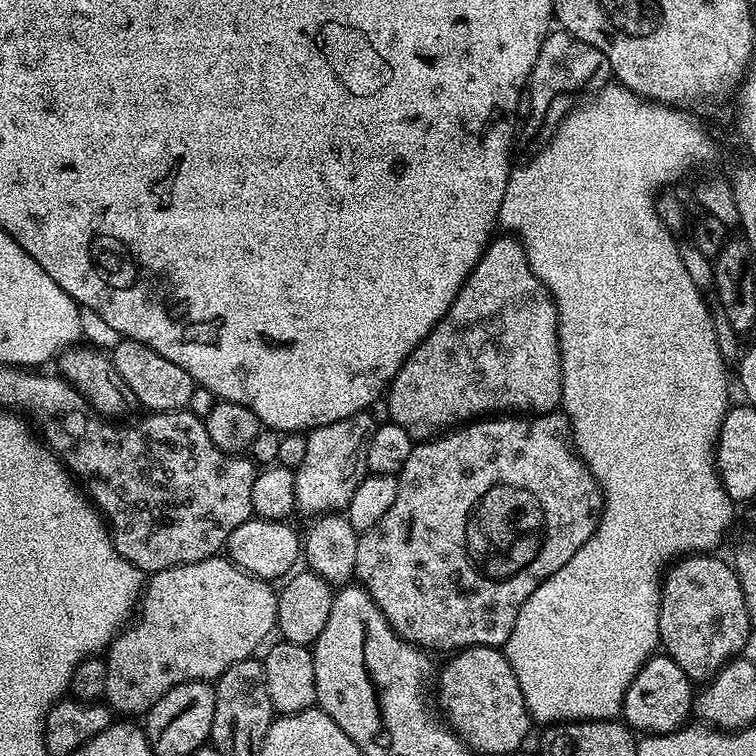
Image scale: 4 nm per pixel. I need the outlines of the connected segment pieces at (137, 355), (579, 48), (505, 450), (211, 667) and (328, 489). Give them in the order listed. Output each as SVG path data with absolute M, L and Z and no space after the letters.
M121 339L110 349L110 359L118 378L126 382L131 399L137 400L148 412L178 412L187 409L190 396L193 394L196 384L175 362L170 358L162 358L158 350L150 350L142 342Z
M563 30L549 31L542 42L542 50L538 50L538 62L534 62L532 77L528 80L526 100L532 103L528 112L528 121L523 121L522 132L532 140L543 141L551 137L558 127L556 112L563 113L563 96L576 96L589 88L589 93L595 94L613 79L610 62L606 62L606 54L602 50L594 50L594 46L586 46L578 38Z
M563 411L536 414L531 418L480 418L413 447L410 458L406 458L406 466L402 466L398 473L398 495L394 498L394 506L382 514L382 519L370 531L359 533L355 579L368 591L370 598L374 598L394 631L418 648L433 653L451 653L453 650L472 648L476 644L500 648L510 638L514 622L518 622L518 610L522 610L522 602L526 602L526 598L530 598L530 594L534 594L534 590L538 590L538 586L542 586L550 574L562 570L562 566L566 566L566 562L578 554L578 550L594 534L603 513L604 493L576 451L572 425Z
M227 558L151 573L134 619L121 627L106 649L103 699L108 707L116 714L146 714L166 690L195 680L215 681L234 662L255 657L256 647L276 628L277 595L269 581L242 571Z
M365 410L350 418L318 426L307 433L306 454L296 473L296 502L301 509L309 508L312 514L332 514L347 509L354 490L364 481L368 471L368 443L376 433L378 420Z

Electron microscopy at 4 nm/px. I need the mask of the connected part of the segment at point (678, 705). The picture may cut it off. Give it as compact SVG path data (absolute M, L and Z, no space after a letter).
M654 654L638 670L634 682L624 695L622 716L637 733L663 734L674 732L694 712L694 684L689 680L682 666L667 654Z

